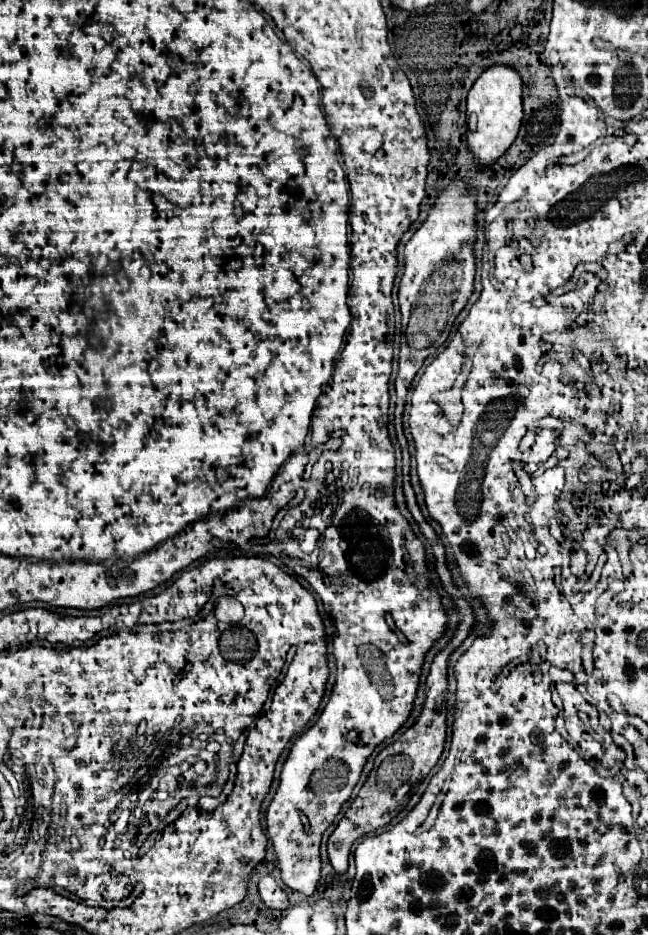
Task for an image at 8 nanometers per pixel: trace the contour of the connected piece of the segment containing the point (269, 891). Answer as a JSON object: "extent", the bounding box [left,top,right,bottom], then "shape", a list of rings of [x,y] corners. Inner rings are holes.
{"extent":[258,875,288,909],"shape":[[[270,875],[260,879],[258,893],[260,893],[264,905],[270,907],[270,909],[286,909],[288,907],[288,895],[286,895],[286,891]]]}

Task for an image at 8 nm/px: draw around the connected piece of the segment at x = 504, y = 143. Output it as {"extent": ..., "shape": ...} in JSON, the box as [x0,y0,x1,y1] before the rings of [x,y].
{"extent":[468,65,522,169],"shape":[[[508,65],[488,67],[468,93],[468,151],[484,169],[496,163],[512,145],[522,121],[522,81]]]}

